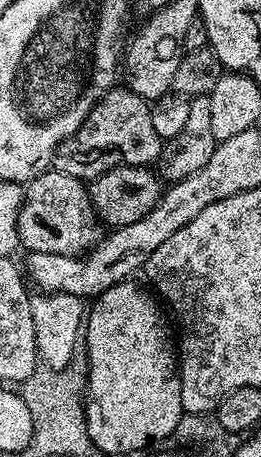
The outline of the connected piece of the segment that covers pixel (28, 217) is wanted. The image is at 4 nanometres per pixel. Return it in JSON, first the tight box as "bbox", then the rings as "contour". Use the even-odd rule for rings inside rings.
{"bbox":[18,170,100,256],"contour":[[[47,170],[24,188],[22,209],[18,215],[18,239],[27,253],[64,254],[82,256],[99,243],[100,221],[94,213],[90,189],[66,172]]]}

